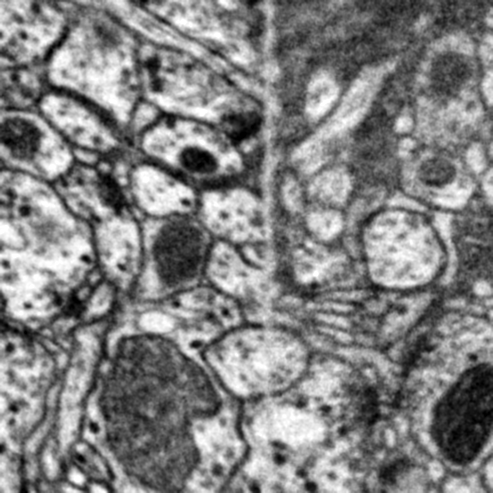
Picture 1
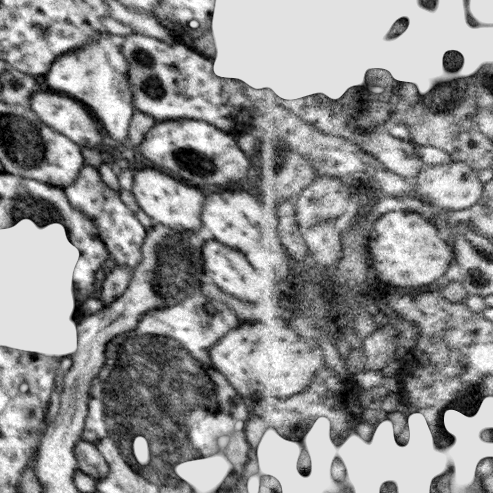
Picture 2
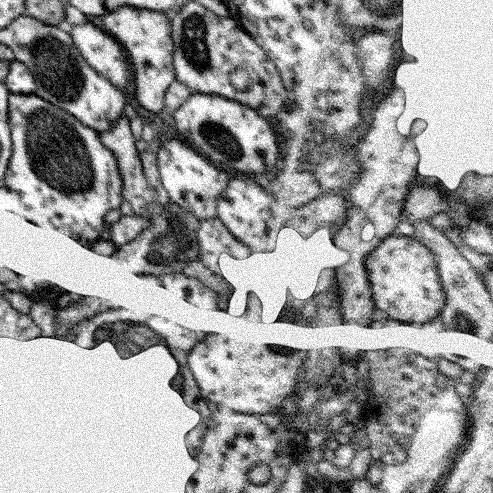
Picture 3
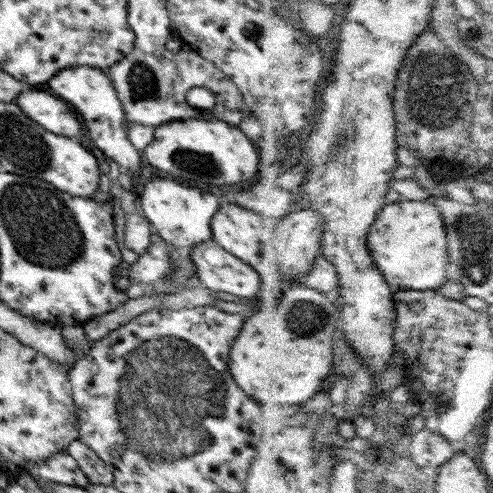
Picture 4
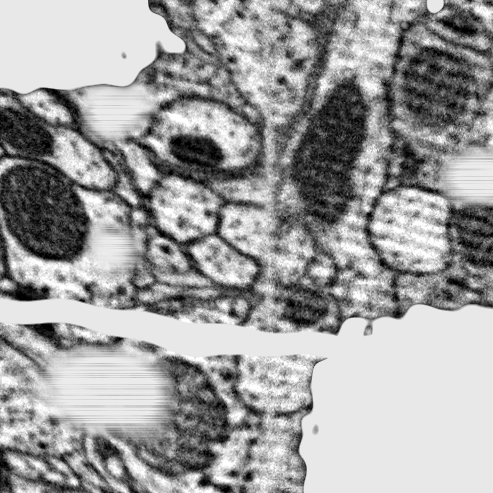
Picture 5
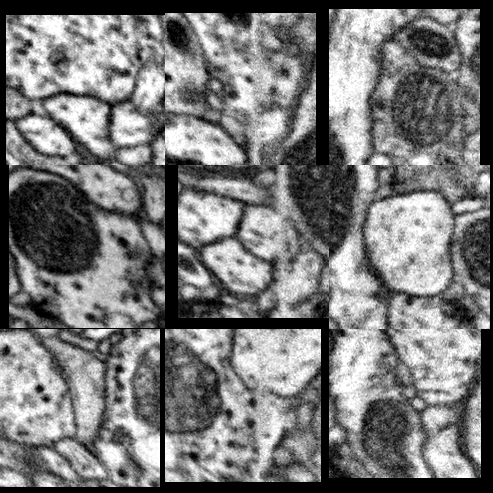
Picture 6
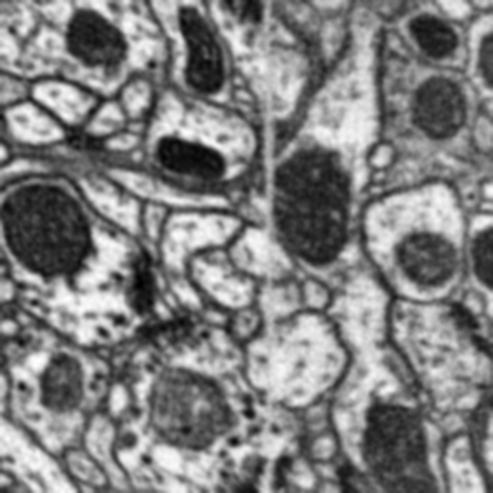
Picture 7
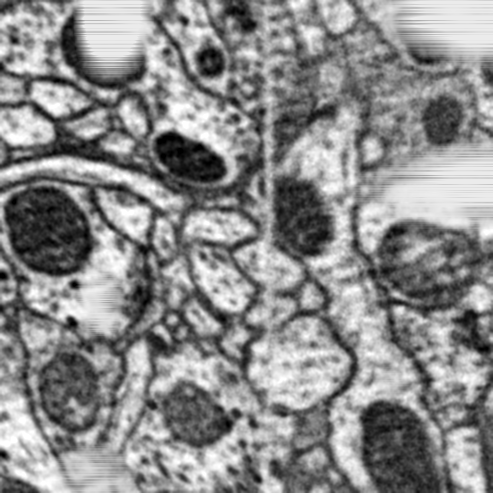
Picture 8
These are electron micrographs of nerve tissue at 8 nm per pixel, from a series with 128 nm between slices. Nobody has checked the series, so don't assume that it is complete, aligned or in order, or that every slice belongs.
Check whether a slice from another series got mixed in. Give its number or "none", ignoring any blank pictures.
none

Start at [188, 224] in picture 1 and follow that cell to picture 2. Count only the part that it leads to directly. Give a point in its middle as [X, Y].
[171, 268]

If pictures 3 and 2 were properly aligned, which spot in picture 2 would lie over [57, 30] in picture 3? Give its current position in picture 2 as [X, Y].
[8, 103]

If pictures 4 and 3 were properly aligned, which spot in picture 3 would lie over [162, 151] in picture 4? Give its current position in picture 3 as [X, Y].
[193, 120]

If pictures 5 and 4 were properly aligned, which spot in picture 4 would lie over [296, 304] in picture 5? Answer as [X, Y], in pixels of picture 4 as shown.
[296, 316]

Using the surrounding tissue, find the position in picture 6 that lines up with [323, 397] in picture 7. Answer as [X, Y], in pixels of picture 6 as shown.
[315, 385]

